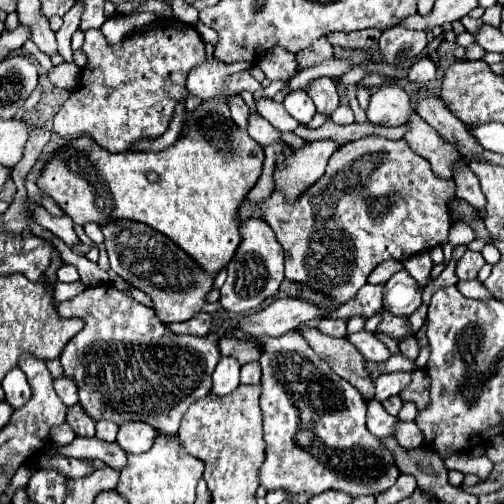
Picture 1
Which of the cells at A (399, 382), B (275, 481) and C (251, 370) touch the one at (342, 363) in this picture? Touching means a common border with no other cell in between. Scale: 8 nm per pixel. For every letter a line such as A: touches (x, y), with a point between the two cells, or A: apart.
A: touches (374, 390)
B: touches (331, 367)
C: apart

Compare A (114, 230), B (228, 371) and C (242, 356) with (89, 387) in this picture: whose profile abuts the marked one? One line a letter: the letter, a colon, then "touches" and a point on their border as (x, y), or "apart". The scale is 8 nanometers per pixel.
A: touches (158, 318)
B: touches (212, 374)
C: touches (219, 347)

